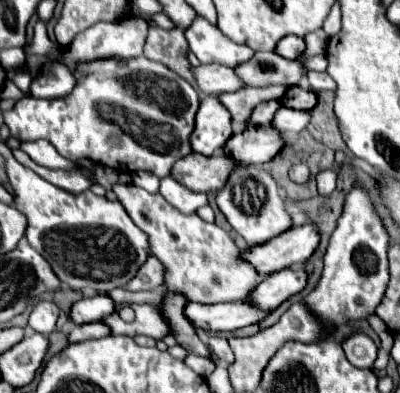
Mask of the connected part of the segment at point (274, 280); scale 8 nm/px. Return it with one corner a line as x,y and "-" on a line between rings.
304,270
274,272
266,276
262,282
258,282
258,286
254,286
254,294
250,294
248,302
262,312
274,312
284,300
300,292
304,286
306,286

